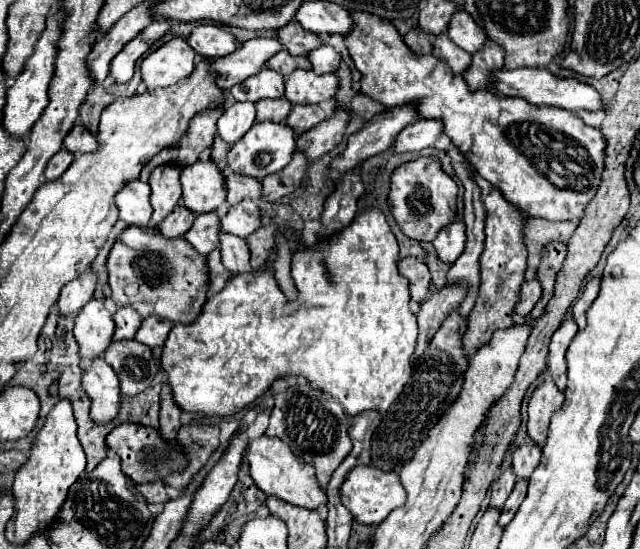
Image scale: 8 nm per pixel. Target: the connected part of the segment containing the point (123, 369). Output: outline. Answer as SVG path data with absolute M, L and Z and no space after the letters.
M135 340L111 342L103 354L103 360L107 360L107 364L115 370L125 396L145 392L159 370L159 360L153 350Z

